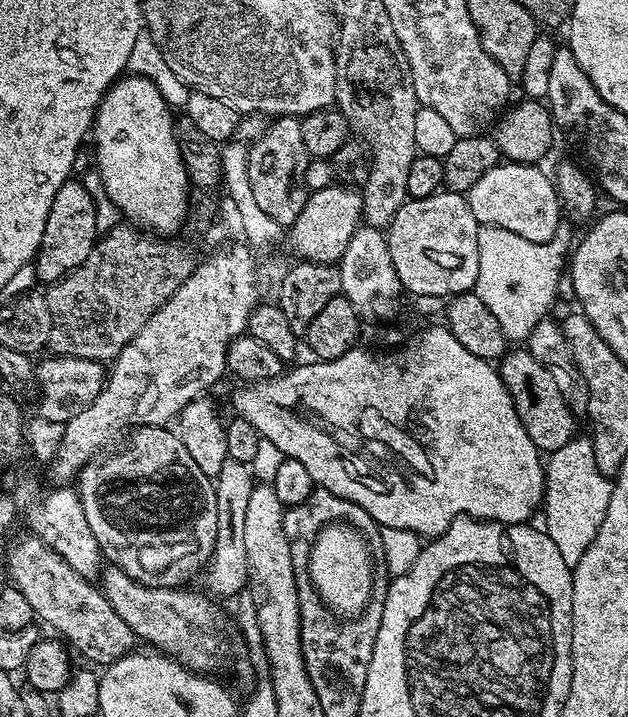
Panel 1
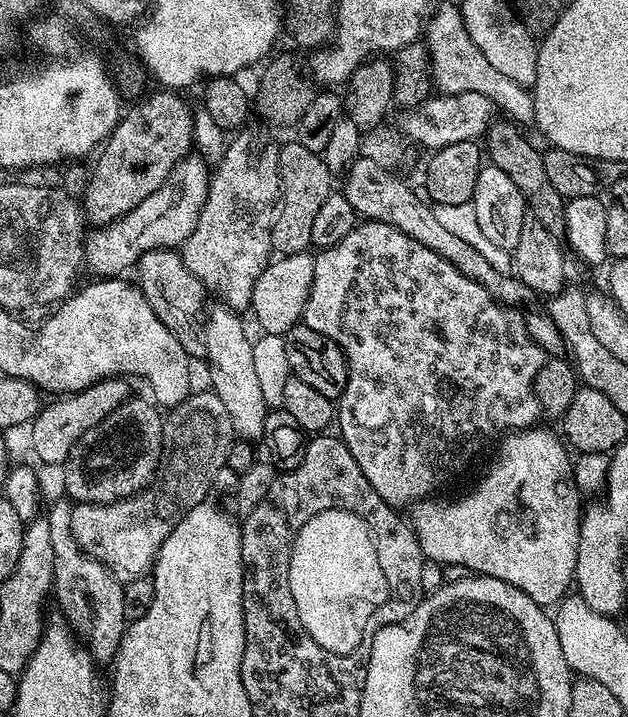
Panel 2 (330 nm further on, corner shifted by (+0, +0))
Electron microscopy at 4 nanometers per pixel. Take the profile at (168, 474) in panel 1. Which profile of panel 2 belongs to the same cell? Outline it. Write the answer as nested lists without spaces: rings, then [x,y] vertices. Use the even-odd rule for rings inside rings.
[[[151,399],[148,400],[125,400],[106,418],[102,418],[102,422],[88,428],[86,434],[78,438],[78,442],[72,447],[72,453],[62,465],[64,488],[73,501],[85,504],[113,504],[124,496],[133,496],[135,492],[153,483],[165,455],[164,421],[161,409]]]

